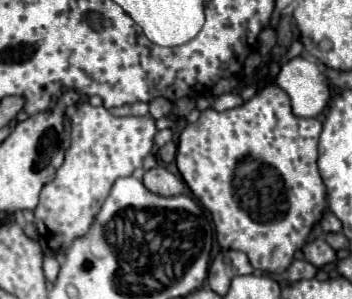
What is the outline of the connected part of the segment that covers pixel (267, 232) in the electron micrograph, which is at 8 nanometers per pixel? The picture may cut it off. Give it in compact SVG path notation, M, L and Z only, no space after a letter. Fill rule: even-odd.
M269 84L265 88L261 88L251 100L247 100L243 106L225 110L225 112L217 112L213 108L203 110L199 120L195 124L187 124L183 128L183 132L179 134L179 144L177 144L177 168L185 180L185 184L191 188L193 196L213 214L213 222L215 222L215 234L217 234L217 242L221 248L229 248L229 250L241 250L249 256L251 266L255 270L261 272L273 272L273 274L283 274L289 264L295 258L295 252L301 250L307 242L307 236L311 232L311 228L325 216L327 212L327 190L325 184L319 176L317 170L317 144L319 144L319 134L321 134L321 122L317 118L297 118L291 112L291 104L289 104L289 96L285 94L285 90L281 90L277 84Z

